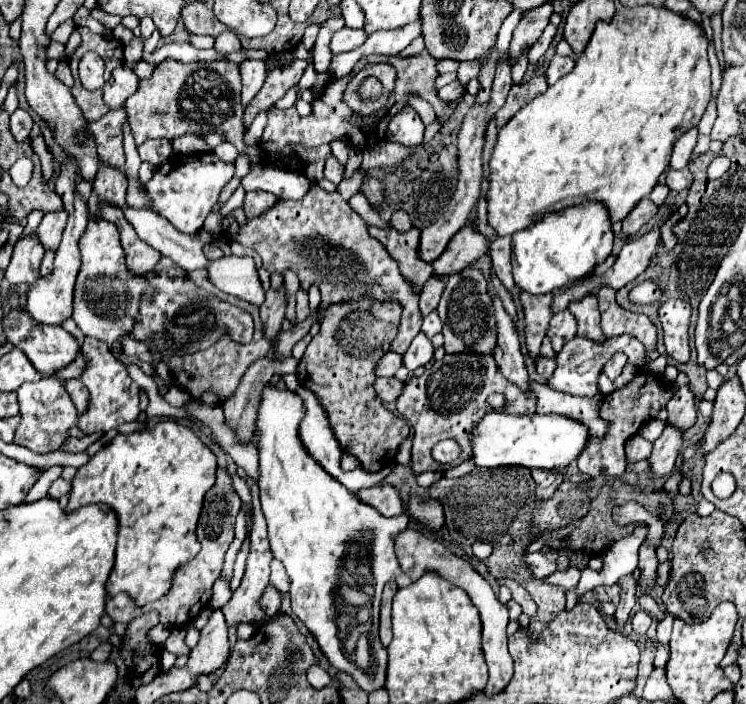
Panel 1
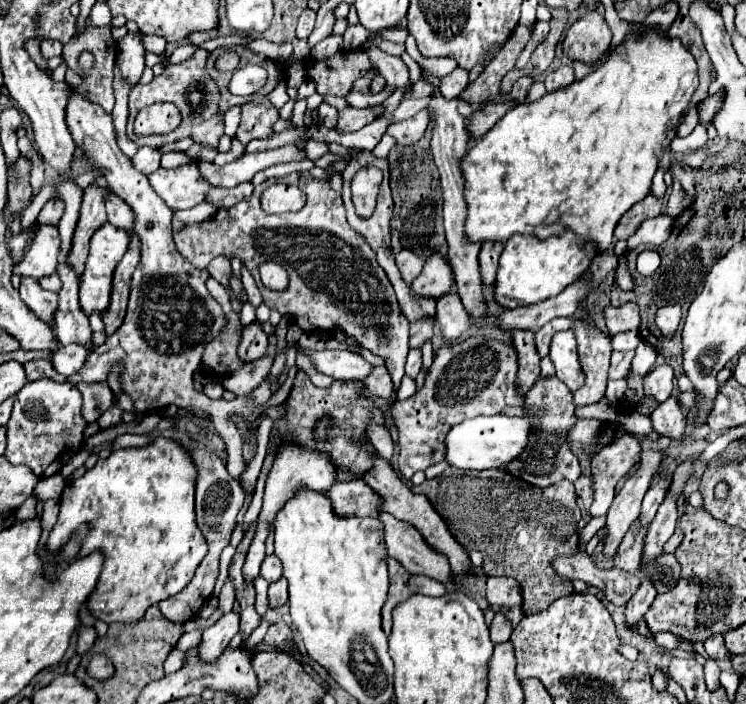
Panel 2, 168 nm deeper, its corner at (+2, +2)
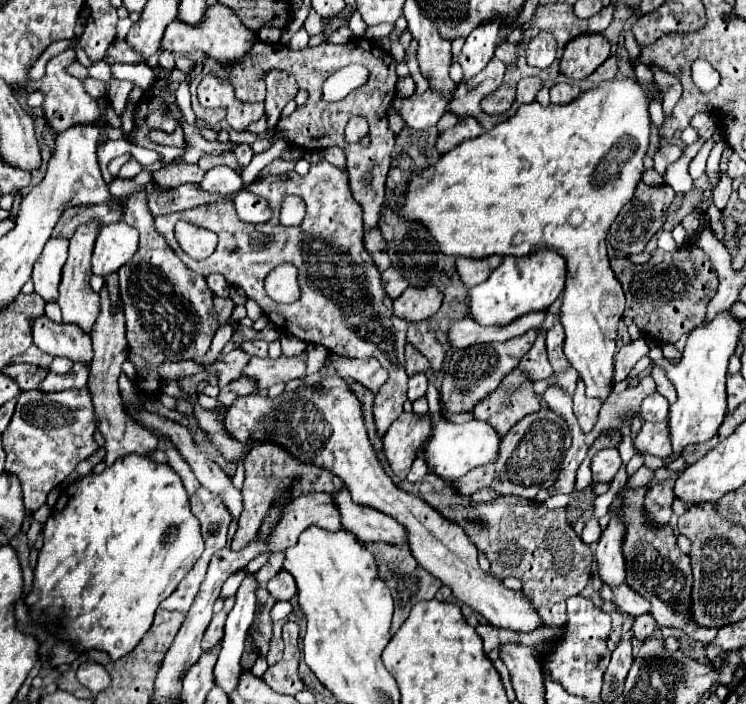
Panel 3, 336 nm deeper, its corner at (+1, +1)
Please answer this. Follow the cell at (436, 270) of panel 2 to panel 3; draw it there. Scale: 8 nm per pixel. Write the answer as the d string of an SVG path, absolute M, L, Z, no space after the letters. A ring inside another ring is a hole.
M410 285L394 301L394 311L398 317L406 321L422 321L422 319L432 317L440 309L440 305L442 305L442 293L438 287Z

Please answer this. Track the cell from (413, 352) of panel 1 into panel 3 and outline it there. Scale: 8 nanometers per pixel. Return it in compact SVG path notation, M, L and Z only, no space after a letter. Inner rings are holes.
M414 373L408 379L408 399L414 401L426 395L426 373Z

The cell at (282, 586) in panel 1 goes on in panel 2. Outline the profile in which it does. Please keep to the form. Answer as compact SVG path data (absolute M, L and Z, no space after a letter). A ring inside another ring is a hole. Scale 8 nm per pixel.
M275 554L271 556L265 556L263 560L263 566L261 566L261 576L271 584L271 582L277 582L281 578L281 562Z

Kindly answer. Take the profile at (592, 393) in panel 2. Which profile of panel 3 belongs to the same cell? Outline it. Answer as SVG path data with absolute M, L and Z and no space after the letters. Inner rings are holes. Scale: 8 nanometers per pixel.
M578 379L578 387L574 391L574 415L576 415L584 433L594 429L594 425L598 421L600 407L602 407L602 401L598 397L588 397L582 379Z

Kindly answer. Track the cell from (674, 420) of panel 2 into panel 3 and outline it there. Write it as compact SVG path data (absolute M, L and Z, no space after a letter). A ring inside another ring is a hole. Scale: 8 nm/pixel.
M646 421L640 429L640 433L634 439L634 447L640 453L650 453L656 455L660 459L664 459L666 455L670 455L672 451L672 443L670 443L670 429L668 429L668 421Z

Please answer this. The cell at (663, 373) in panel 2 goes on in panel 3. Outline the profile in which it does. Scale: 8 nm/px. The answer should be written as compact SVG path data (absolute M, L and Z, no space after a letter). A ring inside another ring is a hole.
M644 397L640 415L644 421L662 421L668 417L668 401L664 397Z

